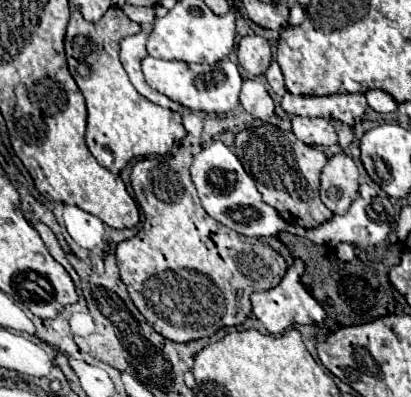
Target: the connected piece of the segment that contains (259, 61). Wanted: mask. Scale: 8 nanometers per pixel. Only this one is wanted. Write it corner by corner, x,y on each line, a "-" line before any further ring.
244,36
238,44
238,62
254,76
264,74
272,62
272,48
268,40
262,36

